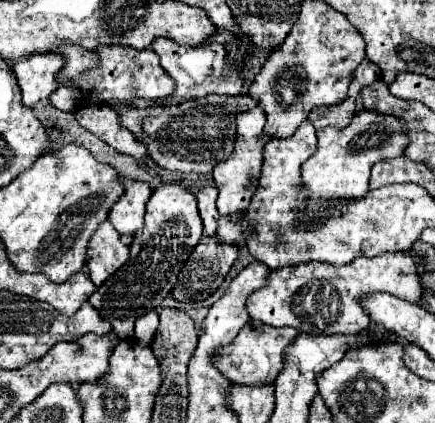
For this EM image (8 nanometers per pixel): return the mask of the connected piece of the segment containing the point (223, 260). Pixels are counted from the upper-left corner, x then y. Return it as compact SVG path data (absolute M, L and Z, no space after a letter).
M215 235L203 237L201 243L197 243L193 253L189 255L189 259L185 263L185 271L181 271L181 279L173 291L173 297L177 301L203 301L203 299L207 299L223 283L223 279L229 273L235 259L237 259L237 247L235 245L221 243Z

